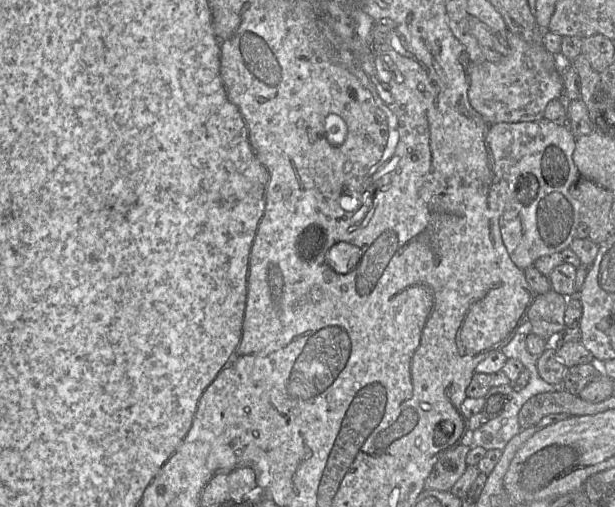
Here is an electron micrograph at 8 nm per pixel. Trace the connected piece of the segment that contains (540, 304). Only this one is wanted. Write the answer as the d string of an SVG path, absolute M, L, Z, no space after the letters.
M554 290L537 295L526 316L532 324L531 332L548 340L562 330L566 326L564 314L567 301L567 297Z

